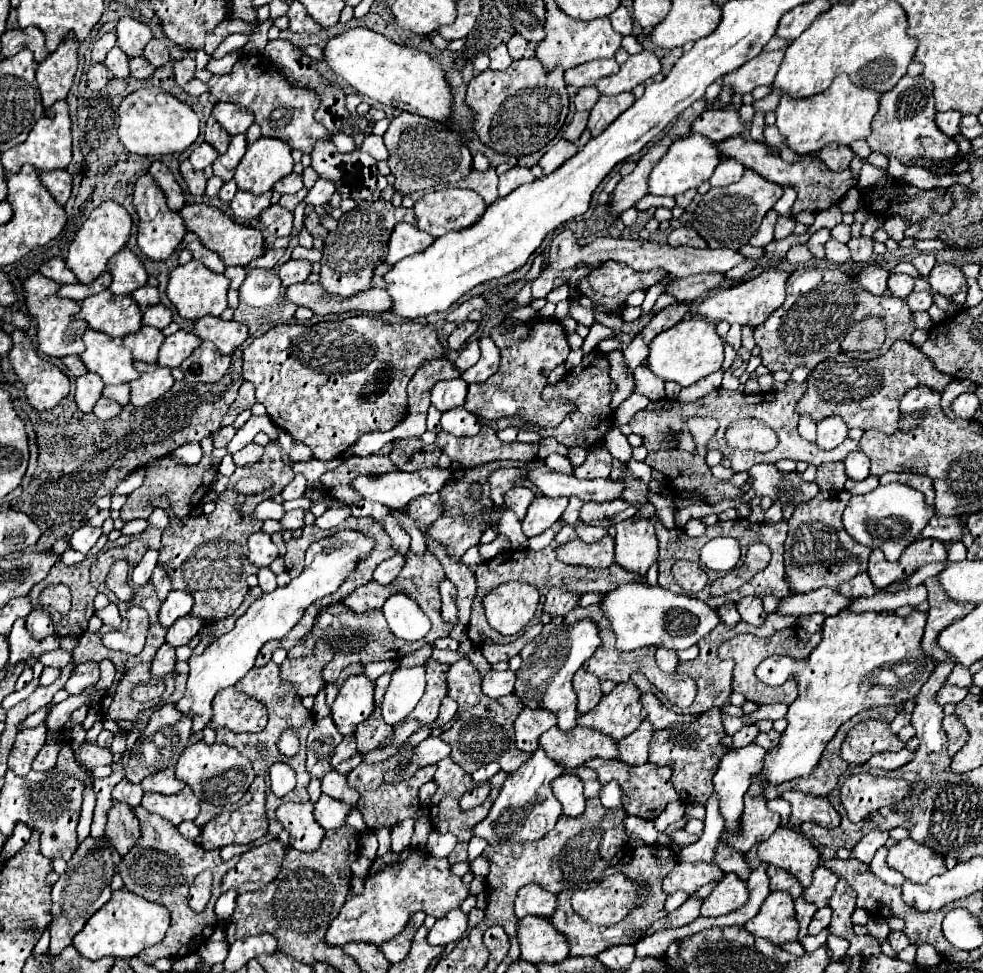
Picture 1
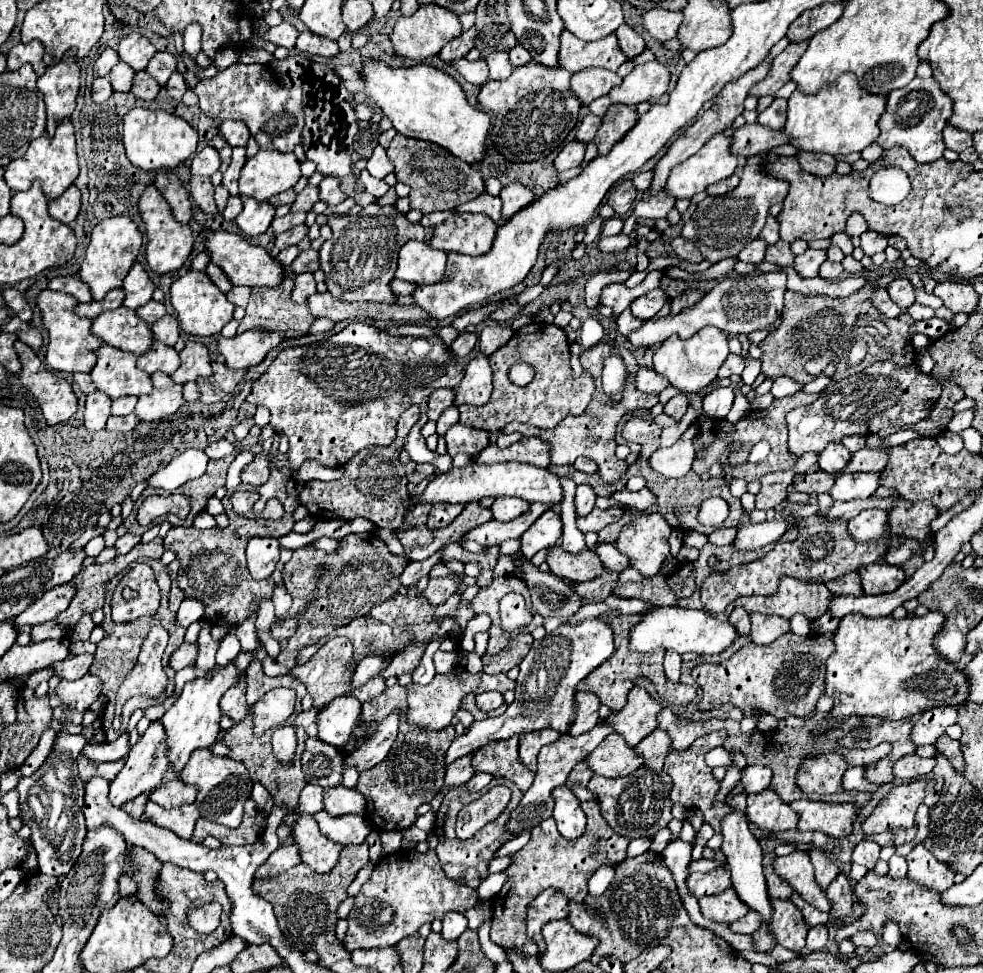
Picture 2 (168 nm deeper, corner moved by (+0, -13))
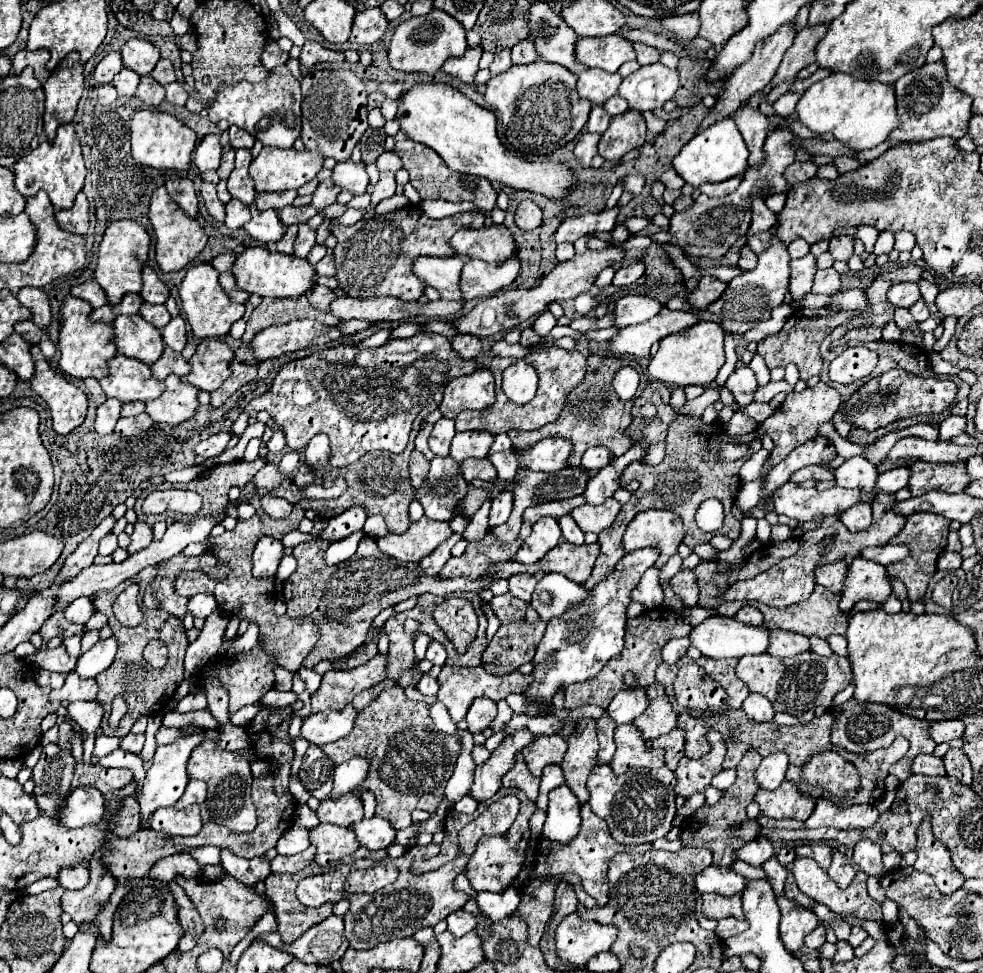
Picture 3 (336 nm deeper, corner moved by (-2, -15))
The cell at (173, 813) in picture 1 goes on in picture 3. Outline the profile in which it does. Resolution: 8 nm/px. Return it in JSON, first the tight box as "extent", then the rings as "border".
{"extent":[150,806,202,836],"border":[[[188,806],[184,810],[160,808],[160,812],[156,812],[156,816],[152,816],[150,820],[150,828],[176,836],[196,836],[202,828],[200,808],[198,806]]]}

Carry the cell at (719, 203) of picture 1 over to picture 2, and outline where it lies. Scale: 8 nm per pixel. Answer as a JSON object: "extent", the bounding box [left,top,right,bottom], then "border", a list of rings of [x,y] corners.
{"extent":[682,156,788,264],"border":[[[760,156],[748,158],[738,188],[716,198],[704,198],[682,228],[682,238],[692,242],[710,264],[730,256],[738,256],[748,242],[756,240],[766,224],[766,218],[770,216],[770,208],[774,204],[780,204],[788,194],[788,184],[764,174],[760,170],[760,162]]]}

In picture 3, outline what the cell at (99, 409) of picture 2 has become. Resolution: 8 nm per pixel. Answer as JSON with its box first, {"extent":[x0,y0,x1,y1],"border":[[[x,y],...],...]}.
{"extent":[96,398,122,434],"border":[[[108,398],[102,406],[98,406],[98,410],[96,410],[96,432],[112,434],[116,422],[120,418],[120,408],[122,408],[122,402],[114,400],[114,398]]]}

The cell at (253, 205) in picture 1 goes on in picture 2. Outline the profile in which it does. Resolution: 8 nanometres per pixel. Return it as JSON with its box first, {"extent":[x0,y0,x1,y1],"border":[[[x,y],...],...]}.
{"extent":[236,198,274,236],"border":[[[242,198],[242,212],[236,218],[236,224],[240,226],[240,230],[246,236],[258,236],[262,232],[268,230],[272,218],[274,218],[274,206],[270,206],[268,202],[254,202],[254,198]]]}

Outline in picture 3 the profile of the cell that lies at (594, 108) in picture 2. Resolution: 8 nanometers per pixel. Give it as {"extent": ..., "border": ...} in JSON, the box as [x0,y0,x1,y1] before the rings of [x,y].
{"extent":[604,96,630,116],"border":[[[614,96],[614,98],[610,98],[610,100],[604,104],[604,108],[606,108],[606,112],[608,112],[610,116],[616,116],[616,114],[626,112],[630,106],[628,106],[628,102],[626,102],[622,96]]]}

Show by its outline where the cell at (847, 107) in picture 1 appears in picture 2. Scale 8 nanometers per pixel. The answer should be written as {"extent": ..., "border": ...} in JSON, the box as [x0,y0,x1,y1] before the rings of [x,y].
{"extent":[784,74,886,156],"border":[[[842,74],[836,82],[838,84],[834,88],[822,88],[818,94],[802,94],[796,90],[788,98],[788,120],[784,132],[798,152],[846,156],[862,152],[878,138],[878,118],[886,106],[886,98],[862,90],[852,74]]]}

